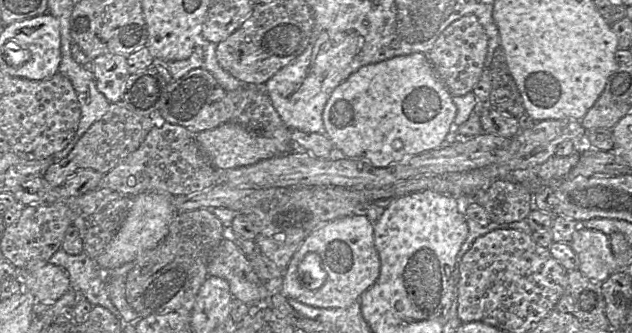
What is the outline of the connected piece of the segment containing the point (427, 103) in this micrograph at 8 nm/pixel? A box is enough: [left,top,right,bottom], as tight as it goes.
[323,55,458,167]

